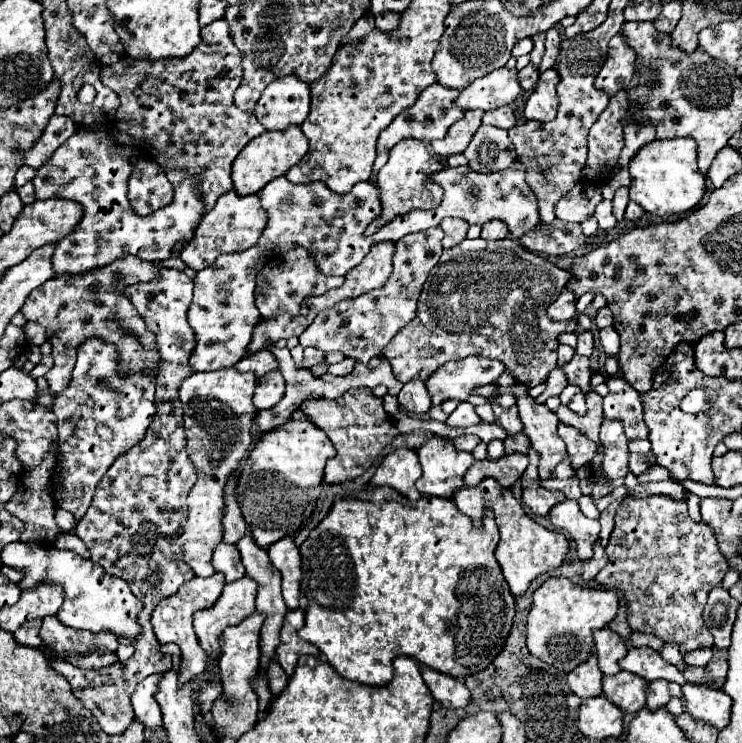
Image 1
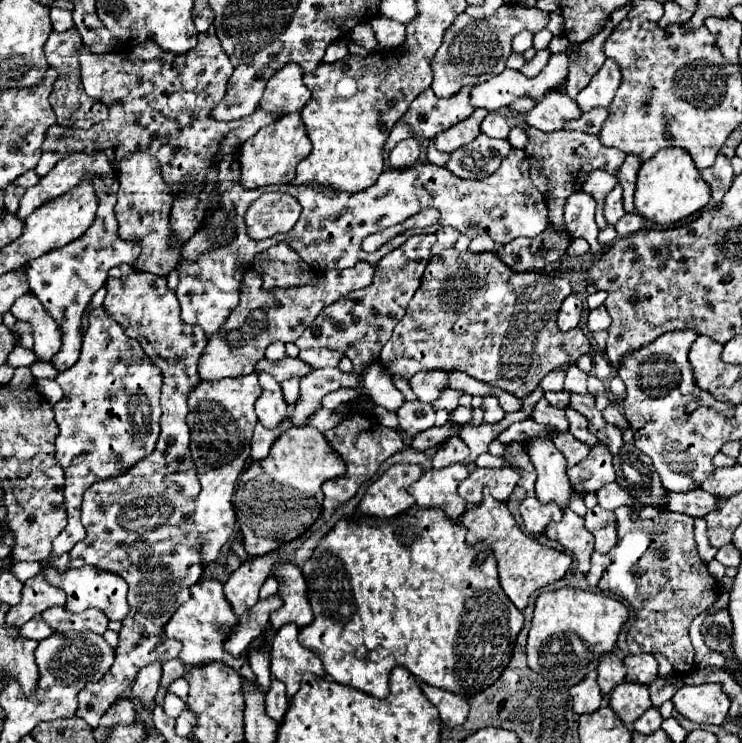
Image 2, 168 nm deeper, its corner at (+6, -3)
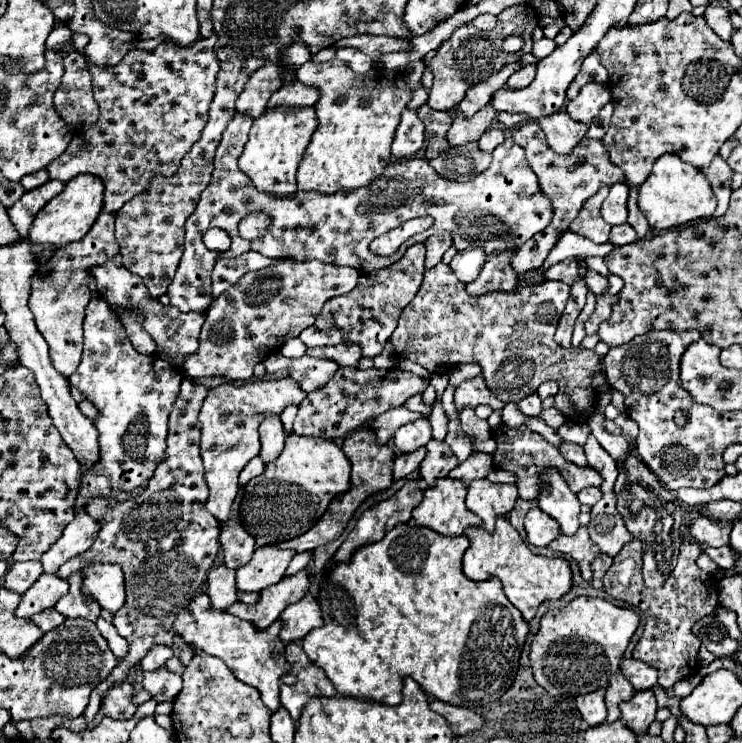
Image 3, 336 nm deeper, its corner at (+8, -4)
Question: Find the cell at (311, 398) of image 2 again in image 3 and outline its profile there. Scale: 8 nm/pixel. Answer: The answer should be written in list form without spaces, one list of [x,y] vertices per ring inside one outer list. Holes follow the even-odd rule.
[[[338,368],[330,378],[326,388],[318,388],[318,392],[306,394],[306,400],[298,406],[298,414],[294,420],[294,432],[300,436],[316,436],[326,440],[344,438],[346,432],[360,428],[370,418],[378,414],[402,406],[410,396],[420,394],[426,386],[426,378],[416,376],[412,372],[400,370],[358,370],[358,368]]]

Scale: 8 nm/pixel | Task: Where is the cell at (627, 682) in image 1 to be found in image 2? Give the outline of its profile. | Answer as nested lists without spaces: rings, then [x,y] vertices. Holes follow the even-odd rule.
[[[630,681],[622,683],[612,691],[610,707],[624,723],[632,725],[650,707],[648,687],[640,687],[640,683],[630,683]]]

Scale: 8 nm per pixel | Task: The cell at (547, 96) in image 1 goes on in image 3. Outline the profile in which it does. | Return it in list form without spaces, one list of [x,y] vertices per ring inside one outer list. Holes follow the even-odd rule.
[[[560,110],[554,116],[544,116],[542,120],[538,120],[538,124],[544,130],[550,148],[558,154],[570,154],[588,130],[586,124],[570,120],[570,114],[566,110]]]

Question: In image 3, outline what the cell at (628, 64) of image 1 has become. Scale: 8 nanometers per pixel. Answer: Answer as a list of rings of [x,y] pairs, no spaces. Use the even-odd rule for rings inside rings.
[[[590,82],[582,86],[580,94],[568,102],[566,110],[570,116],[578,122],[590,124],[592,118],[612,100],[610,96],[610,84],[608,82]]]

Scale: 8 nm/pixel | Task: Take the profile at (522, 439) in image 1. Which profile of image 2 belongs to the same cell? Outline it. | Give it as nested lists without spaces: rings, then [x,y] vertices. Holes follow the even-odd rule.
[[[510,443],[510,445],[506,447],[506,455],[504,455],[504,457],[508,459],[508,463],[510,463],[512,467],[520,467],[520,469],[529,472],[535,471],[534,465],[530,463],[528,453],[524,451],[524,447],[522,447],[520,443]]]

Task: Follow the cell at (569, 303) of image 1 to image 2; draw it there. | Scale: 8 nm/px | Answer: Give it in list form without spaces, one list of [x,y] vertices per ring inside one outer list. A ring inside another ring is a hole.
[[[576,293],[568,295],[568,299],[564,299],[562,309],[558,313],[558,327],[560,331],[570,331],[576,329],[580,323],[580,313],[582,313],[582,301]]]

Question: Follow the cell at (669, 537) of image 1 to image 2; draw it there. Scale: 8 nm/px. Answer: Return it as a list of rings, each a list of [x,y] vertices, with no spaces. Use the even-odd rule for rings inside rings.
[[[620,507],[614,513],[618,517],[618,543],[608,553],[612,563],[604,571],[598,587],[602,591],[618,595],[632,607],[634,619],[628,631],[628,647],[632,655],[662,653],[672,663],[674,673],[690,673],[694,669],[694,647],[688,637],[688,627],[698,613],[706,611],[718,599],[718,583],[708,573],[706,563],[698,557],[694,539],[694,519],[682,513],[662,513],[654,507],[646,507],[638,515],[634,515],[634,511],[628,507]],[[660,551],[666,551],[664,559],[658,559]]]

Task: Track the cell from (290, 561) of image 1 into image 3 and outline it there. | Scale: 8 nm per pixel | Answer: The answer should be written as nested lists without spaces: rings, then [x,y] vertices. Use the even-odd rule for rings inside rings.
[[[310,592],[304,594],[304,598],[296,604],[290,604],[282,614],[282,630],[280,630],[280,640],[284,644],[292,640],[302,640],[312,628],[322,626],[322,614],[318,602],[312,598]]]

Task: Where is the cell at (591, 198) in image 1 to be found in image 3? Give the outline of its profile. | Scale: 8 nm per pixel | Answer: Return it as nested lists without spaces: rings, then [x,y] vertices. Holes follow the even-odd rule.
[[[588,270],[584,280],[586,280],[588,288],[590,288],[596,296],[600,296],[600,294],[606,290],[606,286],[608,286],[608,280],[606,280],[602,274],[598,274],[596,270]]]

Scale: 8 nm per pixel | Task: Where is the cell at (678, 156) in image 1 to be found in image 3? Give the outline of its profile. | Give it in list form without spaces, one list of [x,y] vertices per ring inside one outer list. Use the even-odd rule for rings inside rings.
[[[666,154],[654,162],[650,176],[640,186],[638,206],[644,212],[644,216],[652,228],[668,230],[668,228],[686,224],[690,220],[710,218],[712,212],[716,210],[716,200],[714,200],[710,182],[702,176],[702,172],[698,168],[682,162],[680,156]]]

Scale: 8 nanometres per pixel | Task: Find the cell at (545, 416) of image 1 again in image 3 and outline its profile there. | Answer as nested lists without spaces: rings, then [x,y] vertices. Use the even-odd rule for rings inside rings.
[[[546,468],[546,472],[542,472],[542,492],[538,494],[538,508],[560,524],[562,534],[572,536],[580,526],[578,496],[568,488],[558,468]]]

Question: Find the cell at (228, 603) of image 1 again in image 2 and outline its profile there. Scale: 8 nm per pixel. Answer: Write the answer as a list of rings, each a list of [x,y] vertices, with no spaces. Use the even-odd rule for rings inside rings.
[[[276,551],[260,557],[250,557],[228,577],[228,581],[224,583],[224,595],[232,603],[238,617],[256,605],[258,591],[272,575],[272,569],[278,561],[280,555]]]

